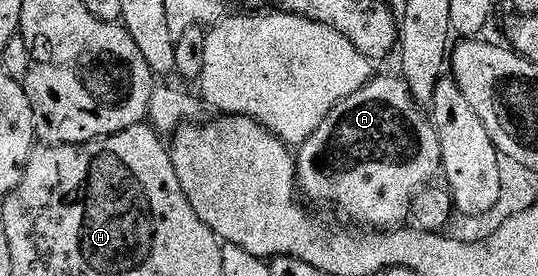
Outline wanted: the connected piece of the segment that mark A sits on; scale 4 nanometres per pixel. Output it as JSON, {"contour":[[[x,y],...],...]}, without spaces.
{"contour":[[[400,78],[377,79],[369,82],[351,97],[343,100],[319,125],[311,137],[296,152],[296,186],[313,203],[330,203],[346,211],[365,229],[397,229],[410,218],[413,203],[422,191],[430,186],[441,171],[441,146],[437,132],[428,118],[416,111],[409,88]]]}

